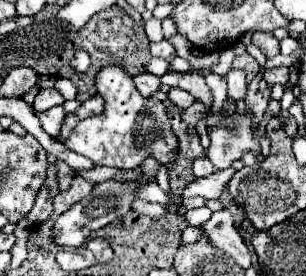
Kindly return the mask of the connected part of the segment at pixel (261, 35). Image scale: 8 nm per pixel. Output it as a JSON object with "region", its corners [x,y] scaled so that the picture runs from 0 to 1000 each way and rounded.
{"region":[[[833,112],[833,120],[827,120],[827,156],[866,192],[873,214],[912,199],[912,141],[899,141],[892,120],[873,120],[873,112]]]}

